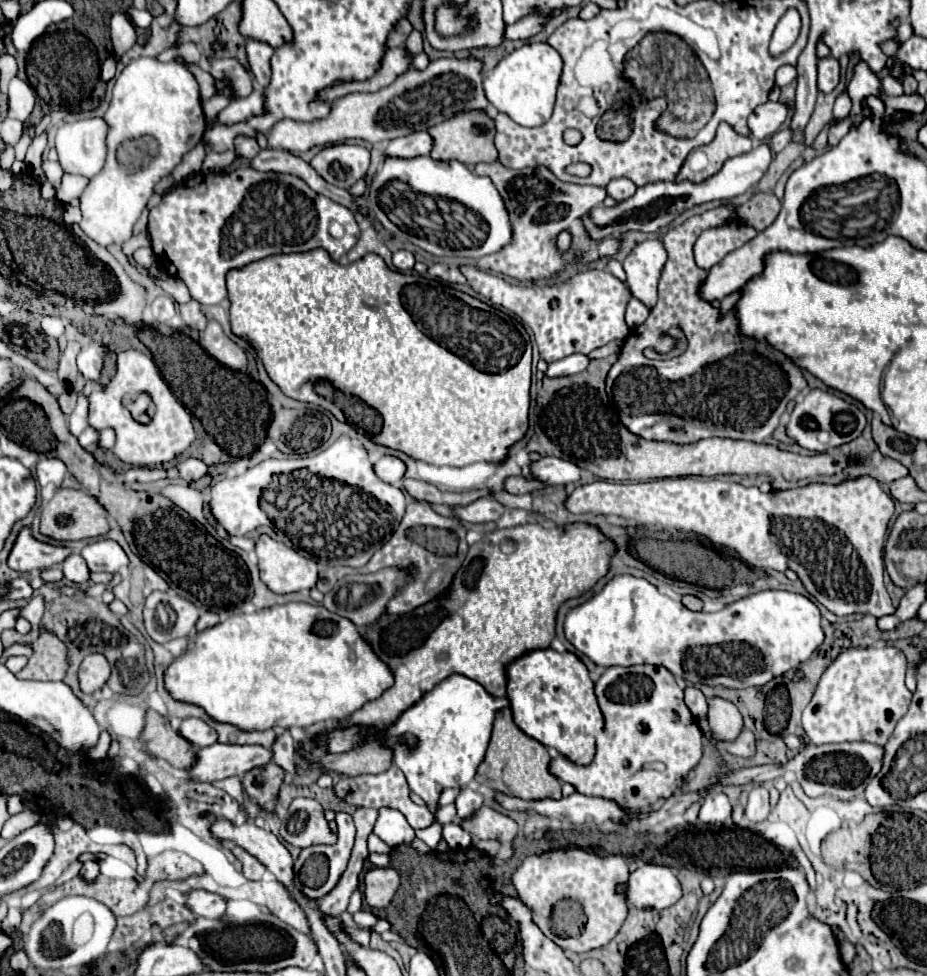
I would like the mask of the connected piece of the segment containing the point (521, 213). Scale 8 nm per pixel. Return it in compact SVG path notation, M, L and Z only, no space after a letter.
M500 162L494 164L476 164L474 172L478 176L488 176L496 190L500 192L504 206L508 208L510 224L512 224L512 240L502 250L482 256L476 260L480 270L504 274L516 278L520 282L526 280L542 280L560 274L566 268L566 258L562 250L556 246L556 238L560 232L568 232L572 236L570 250L578 262L596 262L600 258L612 258L620 250L620 236L612 234L602 240L592 240L588 230L584 228L582 216L590 214L592 208L600 206L606 198L606 190L598 186L578 186L560 182L548 168L524 168L510 170Z

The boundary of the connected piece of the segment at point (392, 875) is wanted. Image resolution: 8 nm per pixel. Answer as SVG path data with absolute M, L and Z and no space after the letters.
M368 870L364 874L364 902L370 908L386 908L400 888L400 876L396 870Z

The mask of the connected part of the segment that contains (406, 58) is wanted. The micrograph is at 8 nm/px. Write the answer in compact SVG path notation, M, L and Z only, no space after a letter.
M390 48L384 56L384 64L380 66L380 72L372 80L366 80L364 84L336 84L332 92L324 92L324 100L338 100L342 96L354 94L354 92L376 92L388 84L392 84L400 74L404 74L412 66L412 56L406 48Z

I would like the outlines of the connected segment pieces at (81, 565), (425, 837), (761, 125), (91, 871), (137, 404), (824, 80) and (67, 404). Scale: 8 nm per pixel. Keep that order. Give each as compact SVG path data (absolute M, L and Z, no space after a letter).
M70 554L62 564L62 572L64 572L64 578L68 580L68 582L74 582L74 584L82 584L82 582L86 582L90 576L90 570L88 570L88 566L86 566L86 562L84 562L84 558L80 556L80 554Z
M432 824L430 828L420 828L420 830L416 830L416 836L418 836L430 850L436 850L438 842L442 840L442 828L440 828L440 824Z
M766 102L760 108L756 108L756 112L752 112L752 116L748 118L748 126L754 138L770 138L776 130L780 130L784 120L788 118L788 110L790 108L784 102Z
M94 860L84 862L78 876L80 876L84 882L94 882L94 880L100 876L100 866L98 866L98 862L94 862Z
M138 394L138 398L132 402L132 416L138 420L138 422L148 422L148 414L146 414L146 410L148 410L148 406L150 406L150 396L148 394Z
M828 56L818 60L818 88L822 92L832 92L840 82L840 64L836 58Z
M70 390L70 392L64 392L60 398L58 398L58 404L60 404L60 410L68 416L72 410L74 410L74 406L76 406L76 394Z

